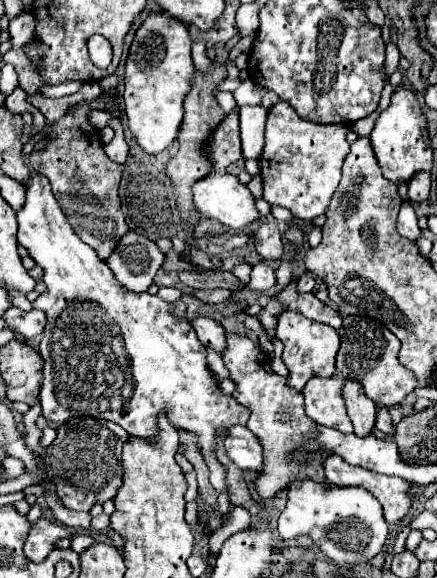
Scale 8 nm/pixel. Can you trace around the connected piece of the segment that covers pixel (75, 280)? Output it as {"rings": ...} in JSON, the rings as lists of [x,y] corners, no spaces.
{"rings":[[[31,171],[31,179],[25,185],[25,193],[25,205],[17,213],[17,241],[19,245],[27,247],[29,255],[45,271],[43,281],[47,285],[47,293],[41,293],[37,301],[33,301],[35,309],[47,313],[47,325],[39,345],[39,353],[45,359],[45,379],[39,395],[43,417],[49,423],[65,423],[75,417],[107,419],[121,425],[129,435],[153,441],[159,433],[157,413],[163,411],[173,427],[197,435],[201,455],[211,471],[209,481],[219,495],[211,511],[219,515],[229,515],[235,505],[229,501],[227,467],[215,455],[215,443],[219,439],[217,429],[247,425],[251,411],[219,389],[207,365],[207,349],[197,339],[195,329],[191,327],[185,315],[185,303],[181,299],[175,303],[165,303],[163,299],[151,293],[127,291],[115,279],[107,263],[95,255],[95,249],[77,237],[77,233],[67,223],[57,199],[53,197],[51,185],[41,175],[35,175],[35,171]]]}

